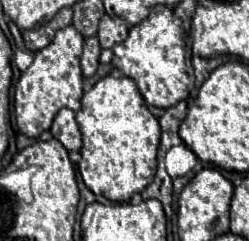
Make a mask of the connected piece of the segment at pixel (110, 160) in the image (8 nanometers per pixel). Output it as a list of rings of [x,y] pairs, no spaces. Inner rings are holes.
[[[127,76],[101,78],[89,92],[83,94],[83,110],[77,112],[77,124],[83,134],[79,172],[85,186],[93,194],[101,194],[111,202],[127,202],[135,192],[143,192],[157,166],[157,146],[161,128],[153,116],[143,96],[139,94],[135,82]]]

